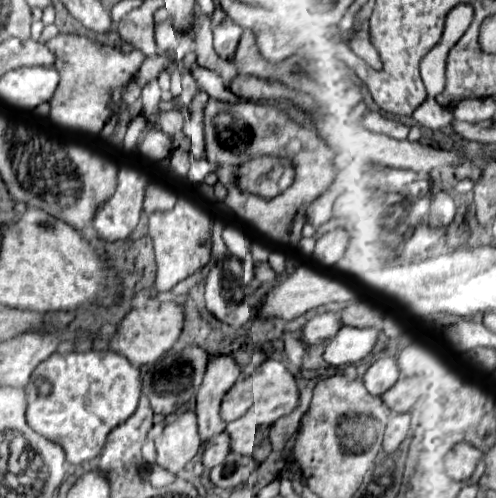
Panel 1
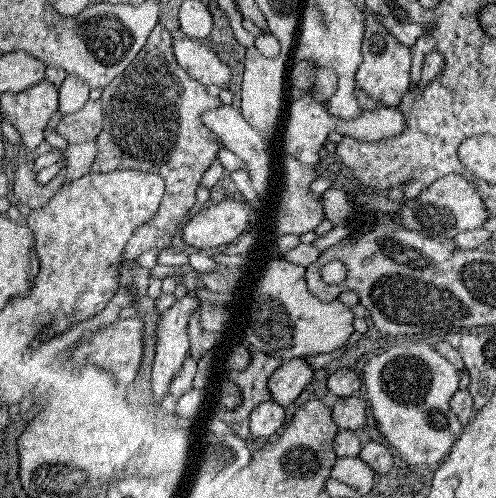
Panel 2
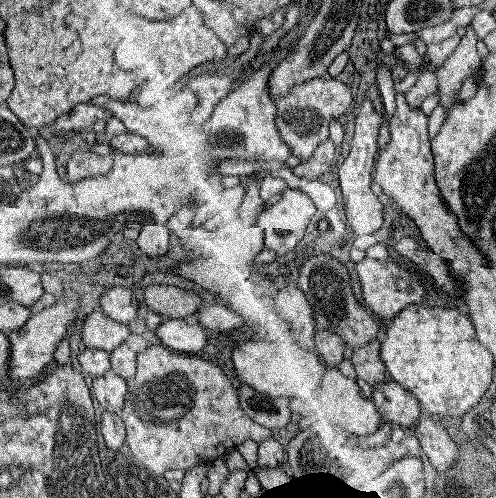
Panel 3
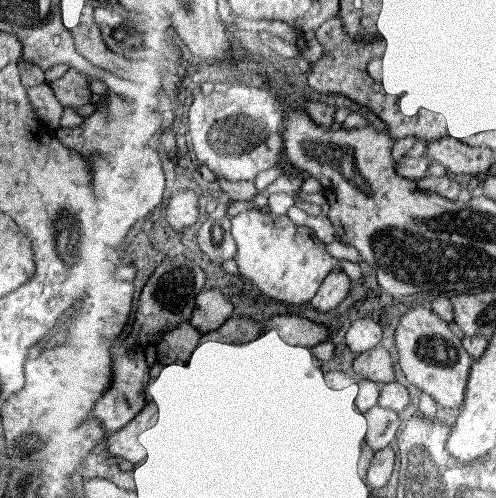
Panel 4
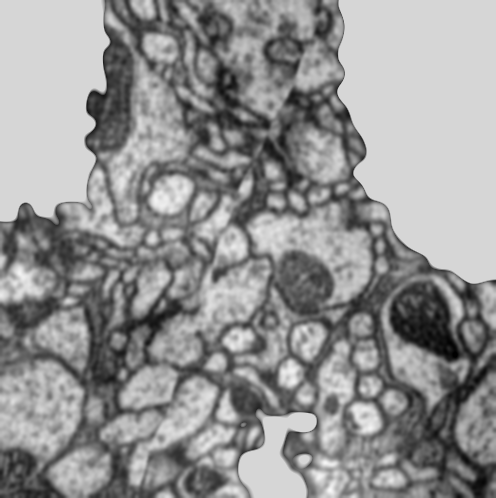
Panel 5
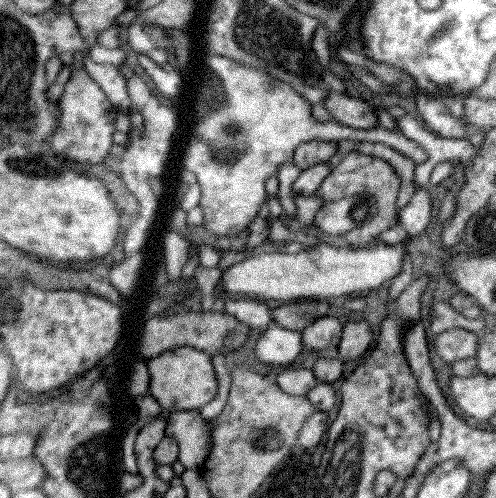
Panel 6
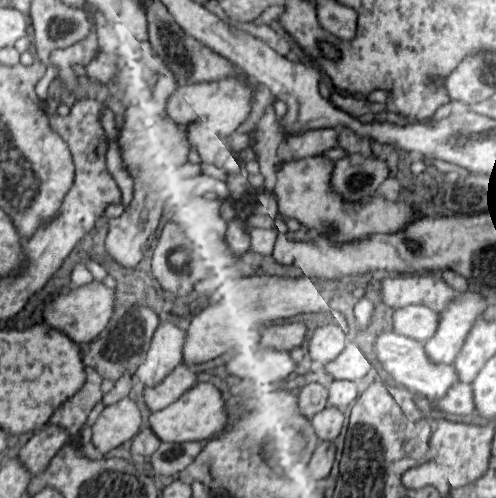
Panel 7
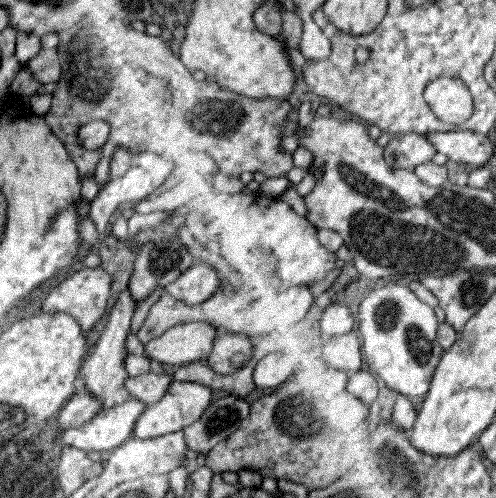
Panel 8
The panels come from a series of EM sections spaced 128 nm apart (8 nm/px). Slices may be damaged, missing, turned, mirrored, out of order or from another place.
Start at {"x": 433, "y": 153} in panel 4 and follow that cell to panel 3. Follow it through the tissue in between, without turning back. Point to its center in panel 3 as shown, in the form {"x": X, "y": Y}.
{"x": 83, "y": 117}

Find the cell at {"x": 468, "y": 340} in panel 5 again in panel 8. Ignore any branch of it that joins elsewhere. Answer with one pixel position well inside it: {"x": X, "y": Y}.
{"x": 447, "y": 337}

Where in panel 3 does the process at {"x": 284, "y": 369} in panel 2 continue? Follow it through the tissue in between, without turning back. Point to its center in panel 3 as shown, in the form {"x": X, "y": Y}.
{"x": 154, "y": 238}

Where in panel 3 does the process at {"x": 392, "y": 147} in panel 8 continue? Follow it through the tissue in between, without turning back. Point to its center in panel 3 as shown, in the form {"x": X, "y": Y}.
{"x": 130, "y": 144}

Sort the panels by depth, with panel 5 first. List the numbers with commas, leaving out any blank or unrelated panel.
5, 2, 8, 4, 3, 7, 1, 6

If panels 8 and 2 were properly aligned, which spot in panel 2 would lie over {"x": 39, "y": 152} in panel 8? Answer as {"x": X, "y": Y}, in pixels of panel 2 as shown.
{"x": 88, "y": 202}

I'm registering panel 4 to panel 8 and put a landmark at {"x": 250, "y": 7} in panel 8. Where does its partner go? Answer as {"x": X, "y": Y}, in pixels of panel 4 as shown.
{"x": 264, "y": 27}

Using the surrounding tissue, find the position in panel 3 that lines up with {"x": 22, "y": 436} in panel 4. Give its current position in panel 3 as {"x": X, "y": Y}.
{"x": 480, "y": 395}

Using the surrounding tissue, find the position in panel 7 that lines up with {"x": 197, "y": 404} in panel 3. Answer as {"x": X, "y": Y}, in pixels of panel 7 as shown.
{"x": 246, "y": 451}

